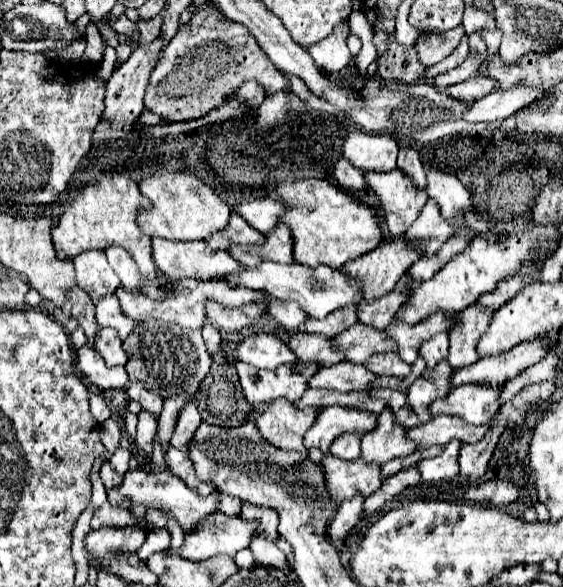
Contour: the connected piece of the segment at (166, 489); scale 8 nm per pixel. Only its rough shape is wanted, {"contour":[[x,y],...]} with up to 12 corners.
{"contour":[[128,471],[108,501],[164,505],[186,533],[218,511],[218,491],[202,497],[170,471]]}

